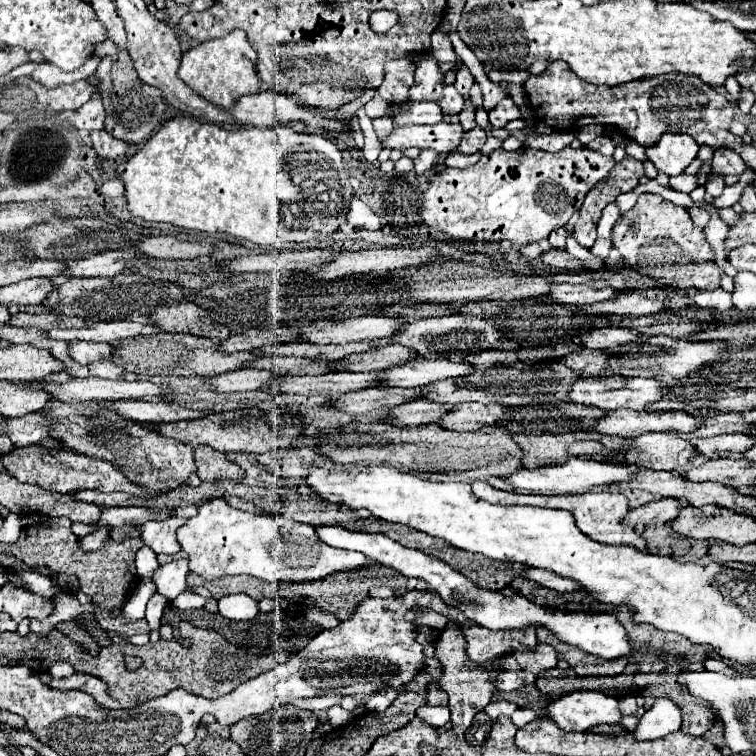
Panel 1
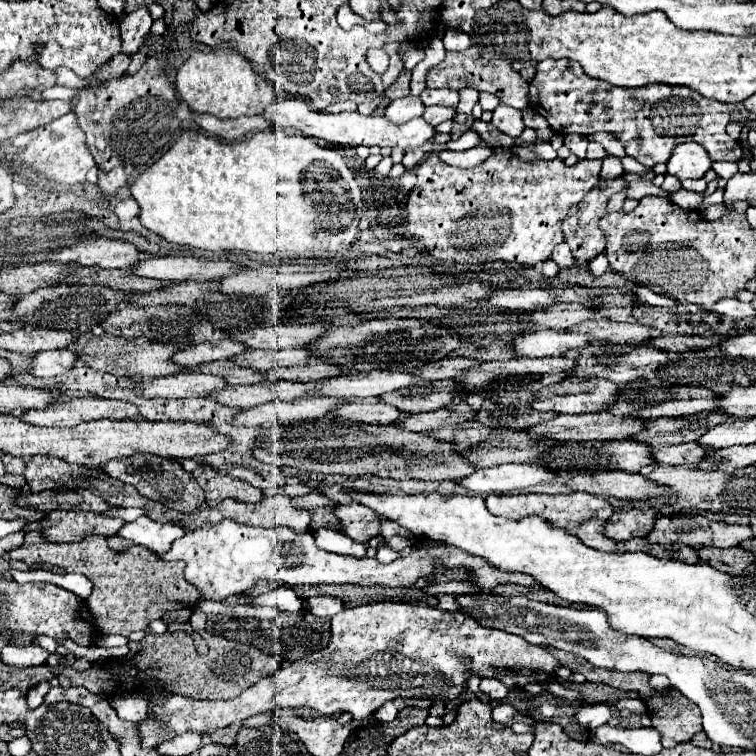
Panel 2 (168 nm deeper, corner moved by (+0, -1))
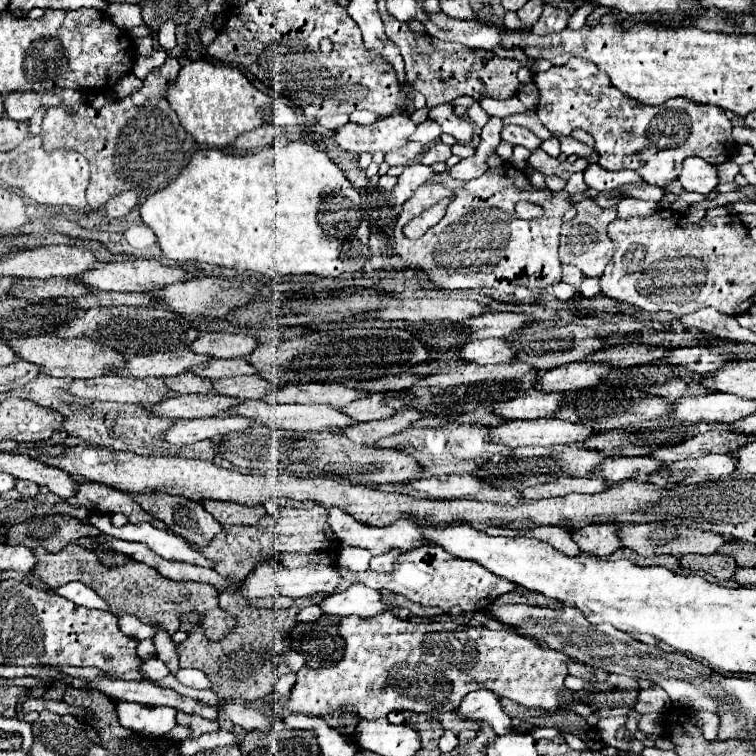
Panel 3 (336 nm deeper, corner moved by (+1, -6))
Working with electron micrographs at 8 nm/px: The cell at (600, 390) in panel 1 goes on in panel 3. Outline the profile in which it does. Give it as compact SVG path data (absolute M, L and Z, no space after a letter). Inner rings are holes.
M528 391L522 397L494 403L492 413L502 419L538 419L552 417L560 407L562 395L544 395L542 391Z

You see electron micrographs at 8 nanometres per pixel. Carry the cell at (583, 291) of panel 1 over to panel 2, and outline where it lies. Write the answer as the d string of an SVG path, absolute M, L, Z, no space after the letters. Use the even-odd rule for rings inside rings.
M529 288L529 290L499 290L489 298L489 304L497 310L529 312L555 304L557 294L551 288Z

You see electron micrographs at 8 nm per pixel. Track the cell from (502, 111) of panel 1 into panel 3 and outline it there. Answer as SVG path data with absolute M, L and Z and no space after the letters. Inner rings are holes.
M506 125L502 129L502 139L512 143L512 145L522 145L522 147L526 147L530 151L536 151L542 145L542 139L538 139L530 129L518 127L518 125Z

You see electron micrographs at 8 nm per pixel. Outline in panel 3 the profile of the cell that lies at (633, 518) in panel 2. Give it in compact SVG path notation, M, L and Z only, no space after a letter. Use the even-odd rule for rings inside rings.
M588 525L572 531L572 541L578 545L580 553L594 557L608 557L620 549L620 539L616 539L616 527L620 525Z

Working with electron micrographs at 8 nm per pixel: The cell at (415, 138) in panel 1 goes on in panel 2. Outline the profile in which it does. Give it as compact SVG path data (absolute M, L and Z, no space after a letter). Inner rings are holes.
M279 96L273 104L269 104L263 114L265 120L273 124L273 128L293 128L293 132L299 132L303 136L315 136L321 138L329 144L345 144L345 146L379 146L379 148L417 148L423 146L427 140L435 136L435 128L427 124L423 118L409 120L405 124L391 124L385 116L363 116L359 112L341 112L341 114L327 114L327 112L317 112L307 108L307 100L301 96Z

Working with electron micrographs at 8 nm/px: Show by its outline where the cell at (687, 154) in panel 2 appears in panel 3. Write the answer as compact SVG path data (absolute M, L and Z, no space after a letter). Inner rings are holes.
M688 157L682 165L680 183L686 191L708 195L710 191L714 191L718 187L720 179L718 179L718 173L716 173L714 165L704 163L704 159Z

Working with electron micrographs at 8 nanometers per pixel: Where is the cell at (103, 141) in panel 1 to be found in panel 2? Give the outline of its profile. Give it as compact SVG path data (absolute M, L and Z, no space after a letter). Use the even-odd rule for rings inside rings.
M115 166L113 170L105 172L103 168L99 168L99 182L103 192L107 194L115 194L121 186L127 184L127 174L125 174L125 168L123 166Z

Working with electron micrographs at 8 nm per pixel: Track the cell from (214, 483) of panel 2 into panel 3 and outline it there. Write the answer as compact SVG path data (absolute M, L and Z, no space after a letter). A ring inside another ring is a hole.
M208 501L204 503L204 509L214 515L214 519L222 527L232 525L256 525L260 517L266 515L266 507L240 507L238 503L216 503Z

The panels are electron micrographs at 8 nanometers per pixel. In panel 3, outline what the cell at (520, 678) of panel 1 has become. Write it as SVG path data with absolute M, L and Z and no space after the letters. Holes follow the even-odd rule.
M476 691L476 693L468 693L460 707L456 709L458 715L462 719L468 719L468 721L478 721L478 723L488 723L496 735L506 735L510 733L510 727L508 725L508 715L502 711L500 707L500 701L496 695L492 695L492 691Z

